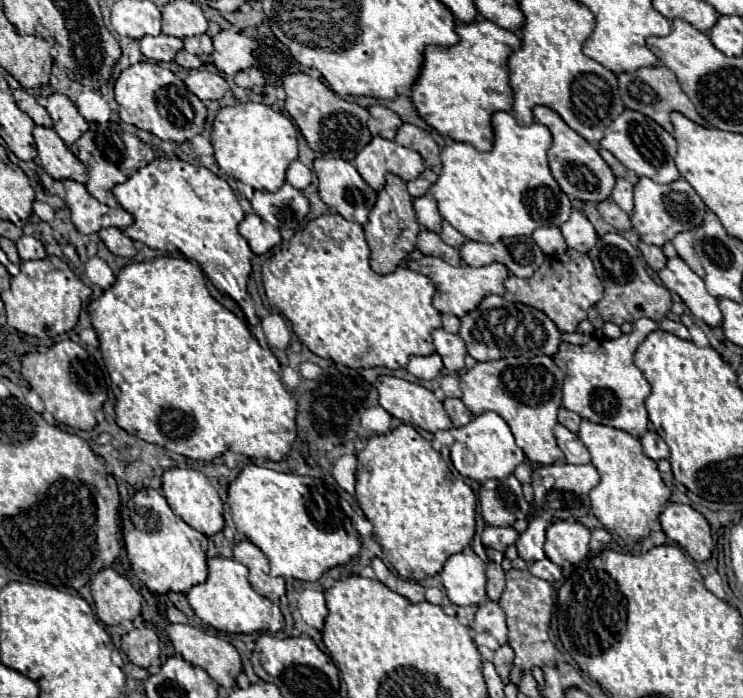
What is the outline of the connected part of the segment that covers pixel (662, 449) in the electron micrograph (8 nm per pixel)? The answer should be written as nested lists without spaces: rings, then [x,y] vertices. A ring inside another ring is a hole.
[[[646,432],[640,438],[640,442],[642,442],[642,448],[644,448],[644,454],[652,460],[662,460],[662,458],[670,456],[670,450],[668,450],[666,442],[656,432]]]

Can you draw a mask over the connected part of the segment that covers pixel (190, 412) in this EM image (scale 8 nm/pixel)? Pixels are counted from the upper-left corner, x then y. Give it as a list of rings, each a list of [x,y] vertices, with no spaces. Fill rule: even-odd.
[[[162,256],[152,262],[132,262],[120,270],[120,274],[110,290],[106,290],[100,298],[96,298],[88,304],[88,314],[90,314],[92,326],[98,334],[100,352],[102,352],[106,370],[112,380],[112,392],[116,396],[116,408],[114,408],[116,418],[114,420],[128,434],[134,434],[146,442],[158,444],[162,448],[168,448],[168,450],[178,452],[192,460],[214,460],[214,458],[222,456],[226,450],[232,450],[232,452],[244,454],[248,458],[264,458],[264,460],[278,462],[290,452],[290,446],[296,440],[296,422],[294,422],[296,420],[296,400],[292,398],[292,394],[286,390],[286,386],[280,380],[280,363],[269,349],[259,327],[254,330],[255,338],[252,338],[248,326],[210,296],[210,292],[206,288],[204,272],[200,270],[198,264],[192,264],[186,258],[172,258],[172,256]]]

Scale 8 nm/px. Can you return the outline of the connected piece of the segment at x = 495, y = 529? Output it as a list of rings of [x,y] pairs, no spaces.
[[[486,526],[482,532],[482,544],[486,548],[494,548],[504,552],[510,544],[518,540],[518,532],[514,528],[500,528],[500,526]]]

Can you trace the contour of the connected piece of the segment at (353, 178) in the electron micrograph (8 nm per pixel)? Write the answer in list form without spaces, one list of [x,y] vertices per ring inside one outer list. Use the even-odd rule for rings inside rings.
[[[318,158],[318,160],[314,160],[314,172],[318,176],[318,192],[320,192],[322,202],[336,208],[336,212],[340,216],[344,216],[348,222],[358,222],[358,224],[368,222],[368,214],[376,202],[376,190],[370,188],[362,180],[358,170],[350,162],[346,162],[342,158],[330,158],[330,160]]]

